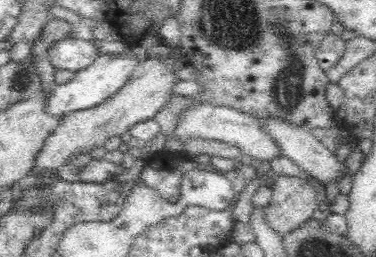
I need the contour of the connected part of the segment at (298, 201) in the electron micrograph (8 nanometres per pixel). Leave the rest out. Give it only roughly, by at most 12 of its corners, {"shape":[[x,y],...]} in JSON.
{"shape":[[278,178],[266,224],[282,239],[319,207],[307,178]]}

